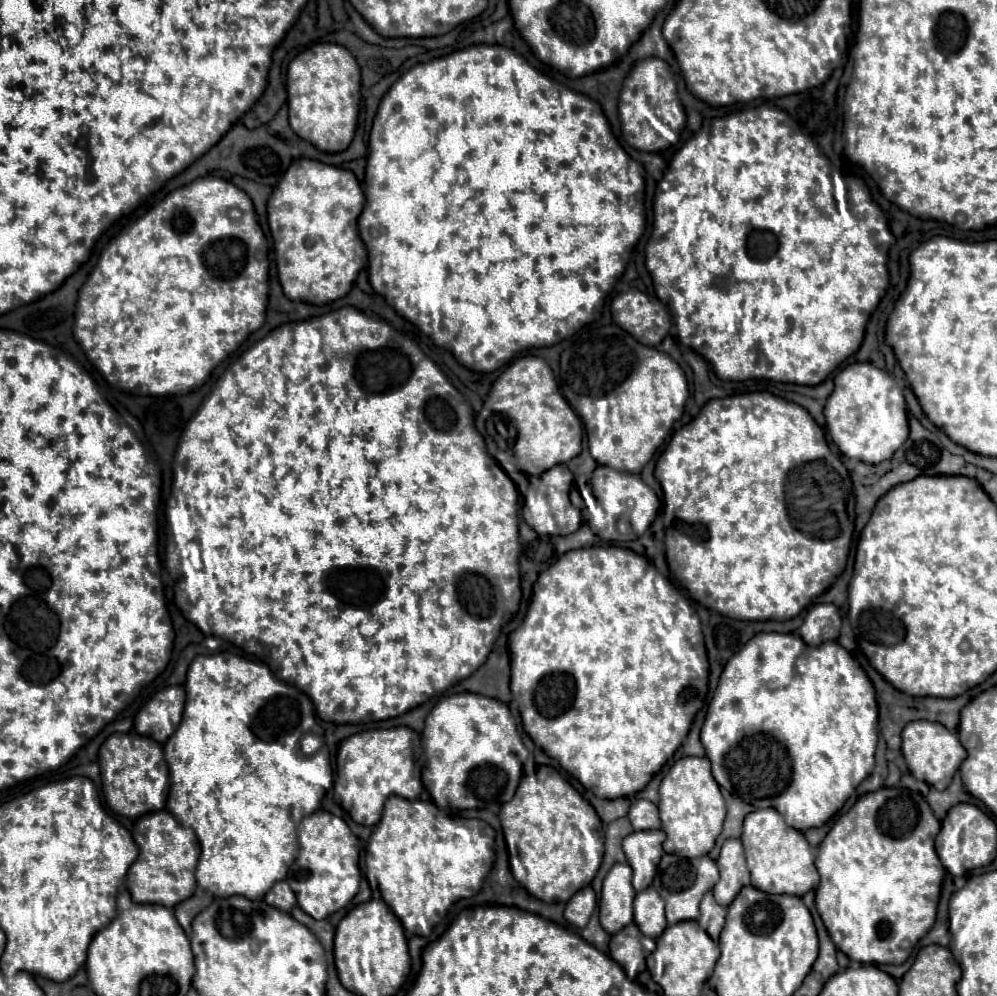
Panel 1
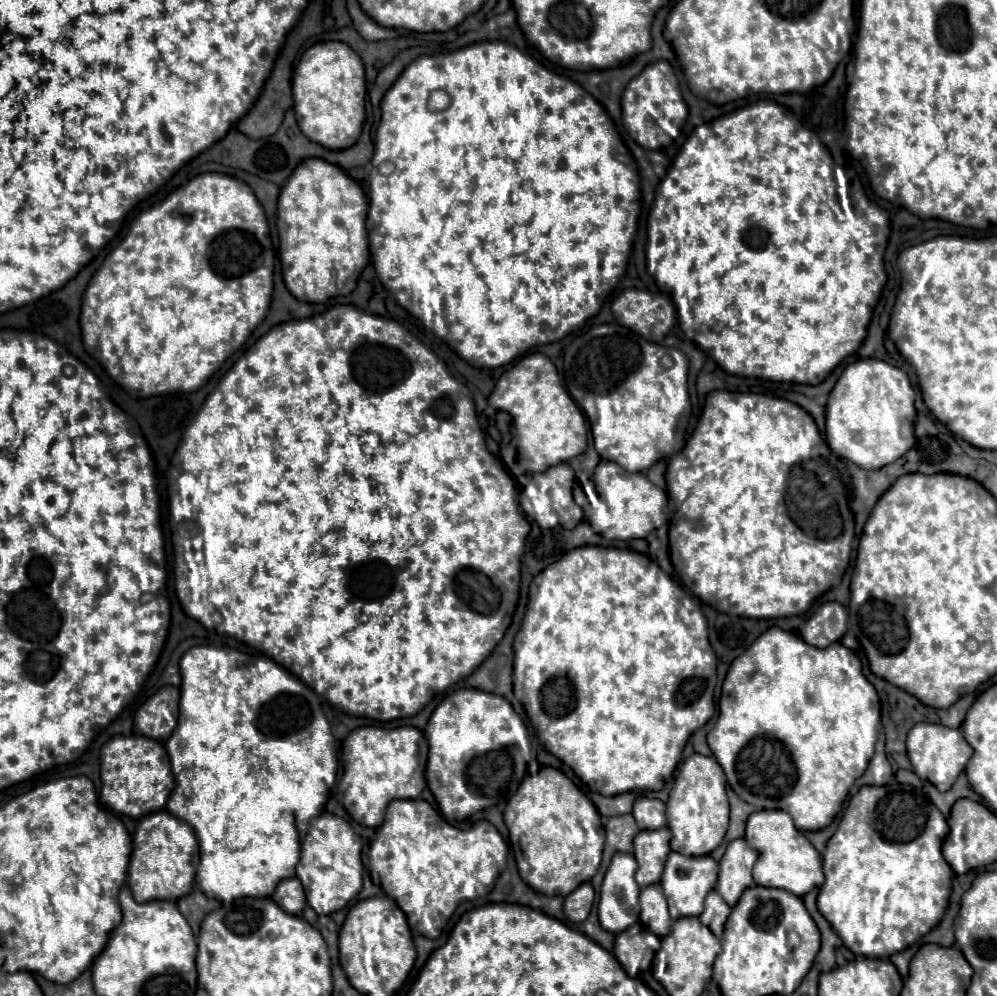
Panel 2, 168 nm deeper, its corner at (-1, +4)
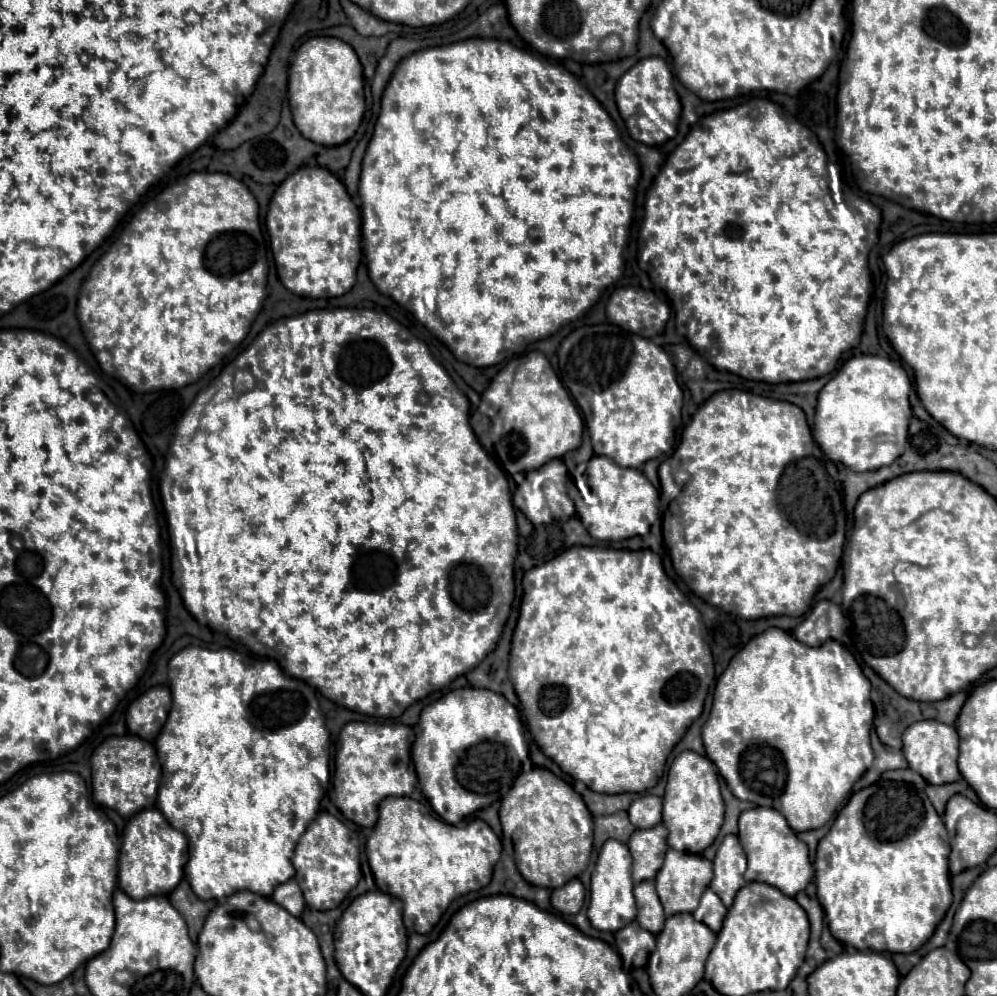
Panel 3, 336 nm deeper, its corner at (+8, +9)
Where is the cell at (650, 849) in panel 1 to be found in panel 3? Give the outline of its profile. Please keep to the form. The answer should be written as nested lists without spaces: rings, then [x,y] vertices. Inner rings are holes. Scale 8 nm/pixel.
[[[660,823],[650,829],[636,829],[628,841],[628,849],[632,853],[632,881],[640,883],[646,879],[654,879],[658,867],[662,867],[662,859],[666,855],[666,827]]]

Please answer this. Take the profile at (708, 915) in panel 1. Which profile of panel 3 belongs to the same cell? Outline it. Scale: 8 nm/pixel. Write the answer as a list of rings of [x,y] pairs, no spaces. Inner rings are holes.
[[[706,889],[704,895],[702,895],[702,899],[700,899],[698,909],[692,915],[700,923],[706,923],[714,933],[718,933],[720,927],[722,927],[722,919],[726,915],[726,907],[722,905],[720,897],[712,889]]]

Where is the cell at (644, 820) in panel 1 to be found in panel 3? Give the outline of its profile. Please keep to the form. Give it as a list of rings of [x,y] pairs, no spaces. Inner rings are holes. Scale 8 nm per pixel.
[[[656,795],[638,797],[628,809],[630,821],[634,827],[654,827],[662,821],[662,799]]]

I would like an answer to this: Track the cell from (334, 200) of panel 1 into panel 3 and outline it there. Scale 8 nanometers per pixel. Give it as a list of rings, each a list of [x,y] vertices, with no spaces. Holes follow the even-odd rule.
[[[300,167],[294,175],[288,175],[270,199],[266,229],[270,235],[270,247],[282,285],[300,297],[322,299],[340,297],[348,293],[356,281],[356,269],[362,257],[360,249],[360,211],[350,199],[342,181],[324,167]]]

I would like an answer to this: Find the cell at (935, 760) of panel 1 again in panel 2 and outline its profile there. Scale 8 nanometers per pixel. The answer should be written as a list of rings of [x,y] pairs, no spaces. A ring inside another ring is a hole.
[[[915,724],[915,728],[911,728],[907,734],[907,754],[919,778],[929,780],[937,790],[947,792],[957,776],[965,770],[973,748],[967,744],[961,730],[953,730],[941,724]]]

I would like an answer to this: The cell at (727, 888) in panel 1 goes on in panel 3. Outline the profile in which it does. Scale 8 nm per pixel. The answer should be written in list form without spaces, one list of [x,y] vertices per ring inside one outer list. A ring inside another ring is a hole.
[[[726,835],[716,851],[714,879],[710,883],[710,889],[722,899],[722,903],[726,903],[726,907],[732,905],[736,891],[746,885],[744,871],[746,855],[740,841],[736,835]]]

